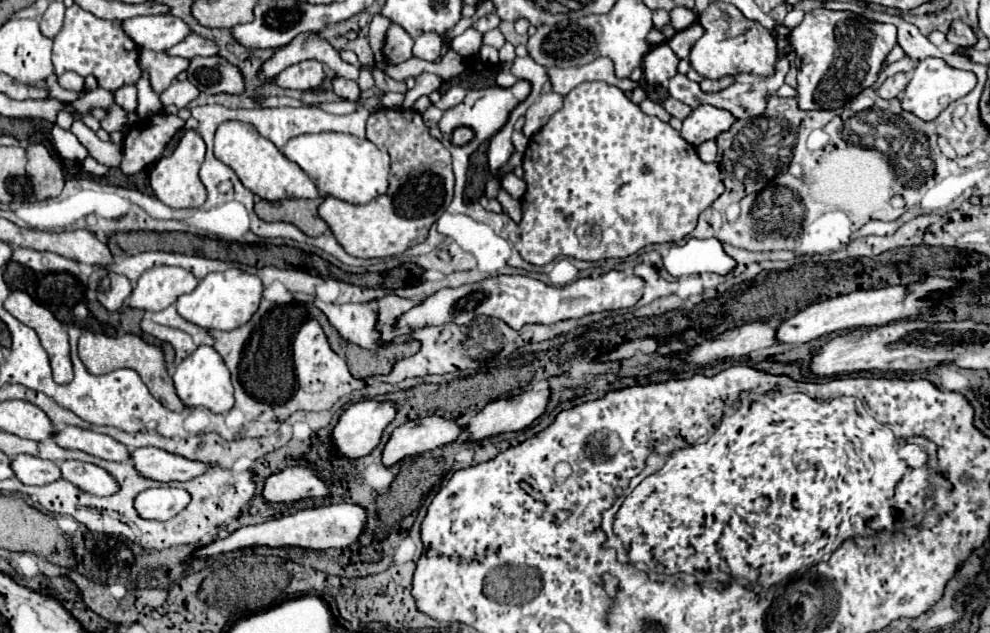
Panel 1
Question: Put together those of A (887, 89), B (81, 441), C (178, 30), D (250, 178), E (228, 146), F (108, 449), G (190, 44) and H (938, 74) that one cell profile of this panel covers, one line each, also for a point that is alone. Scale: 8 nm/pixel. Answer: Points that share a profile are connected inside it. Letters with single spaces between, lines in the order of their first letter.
A
B F
C
D E
G
H

